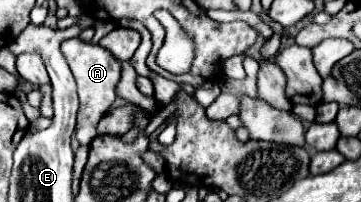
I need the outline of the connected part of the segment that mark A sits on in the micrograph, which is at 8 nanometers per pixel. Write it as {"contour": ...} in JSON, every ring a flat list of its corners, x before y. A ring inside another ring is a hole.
{"contour":[[81,38,65,40,61,44,61,52,77,80,77,90,79,90,79,112,77,112,75,132,77,132,79,142,89,142,91,138,97,136,95,126,97,126,99,118,111,108,111,104,115,100,115,88,121,78,121,62,109,50,101,48,99,44,83,42],[83,138,87,138,87,140,83,140]]}

